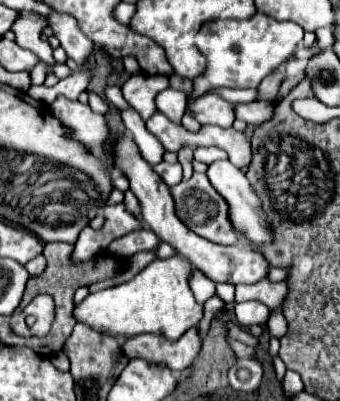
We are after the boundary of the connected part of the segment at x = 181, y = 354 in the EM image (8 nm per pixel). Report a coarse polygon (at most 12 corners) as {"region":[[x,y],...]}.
{"region":[[195,327],[175,343],[137,335],[121,345],[127,359],[187,369],[201,337]]}

